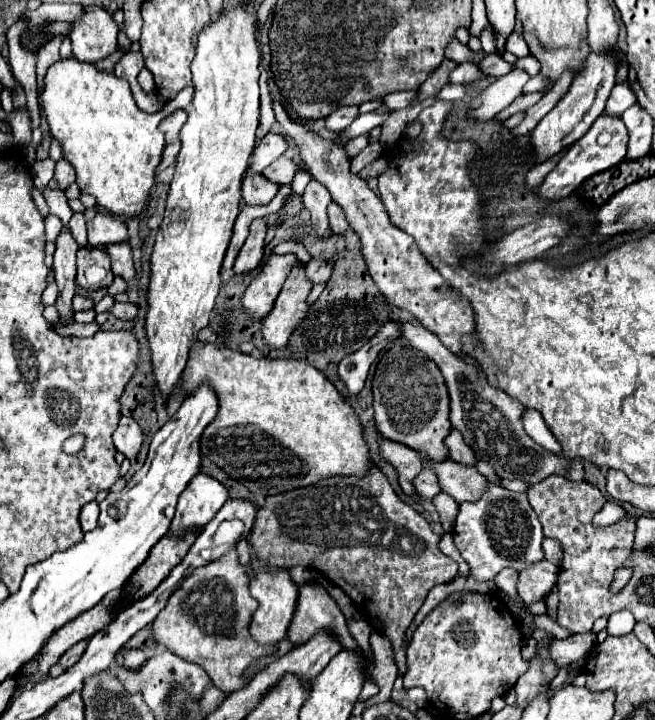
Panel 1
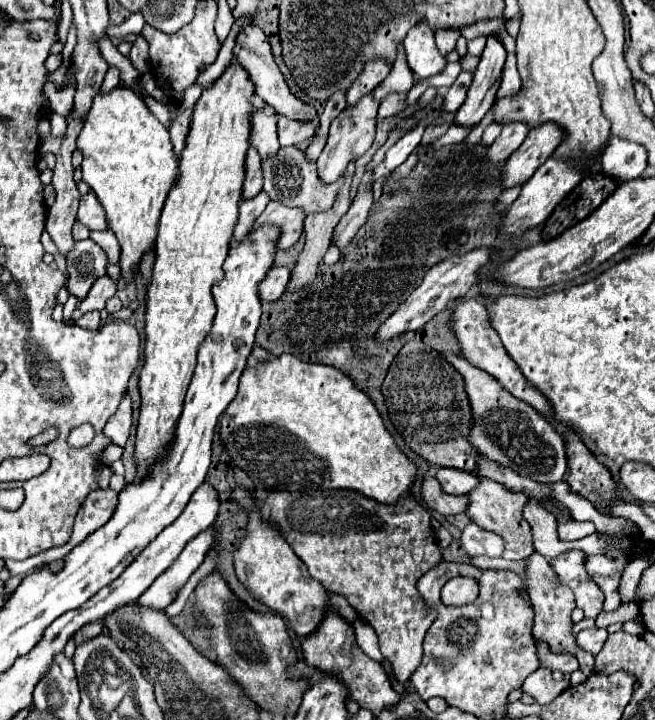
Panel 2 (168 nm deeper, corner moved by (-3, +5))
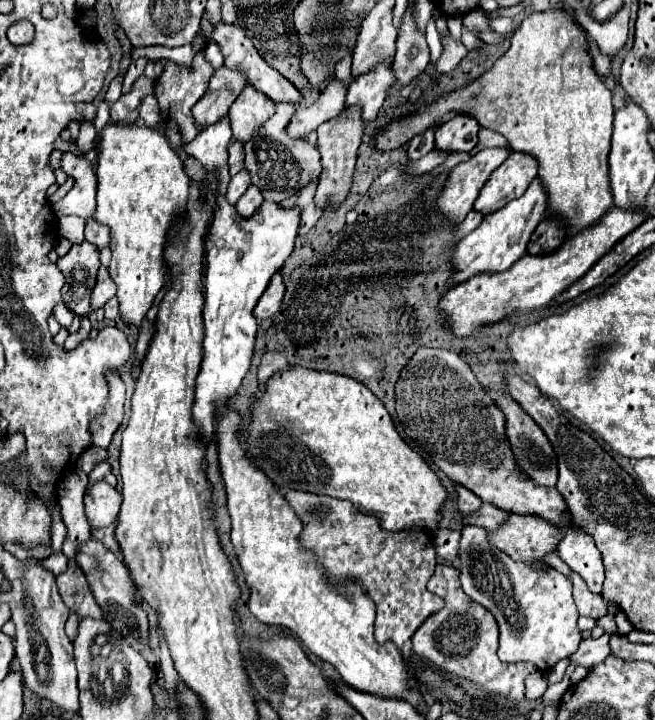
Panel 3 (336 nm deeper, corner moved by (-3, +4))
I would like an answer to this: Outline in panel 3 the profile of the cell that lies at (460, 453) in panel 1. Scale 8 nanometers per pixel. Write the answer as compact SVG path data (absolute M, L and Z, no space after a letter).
M565 513L565 517L561 517L559 529L561 529L561 535L563 535L561 541L559 541L559 545L557 545L561 559L571 567L571 571L579 573L579 575L585 579L587 587L593 589L593 593L601 593L605 575L603 575L601 553L597 551L597 547L595 547L595 543L593 543L593 537L589 537L589 533L585 533L585 529L581 529L581 527L575 525L571 519L567 519L567 513Z

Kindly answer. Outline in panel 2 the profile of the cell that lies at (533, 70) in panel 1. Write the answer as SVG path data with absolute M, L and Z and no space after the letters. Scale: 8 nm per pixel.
M461 72L459 78L455 80L455 84L449 88L447 96L445 96L445 104L443 104L443 112L455 112L463 100L465 100L465 92L467 92L467 86L471 82L473 74L471 72Z

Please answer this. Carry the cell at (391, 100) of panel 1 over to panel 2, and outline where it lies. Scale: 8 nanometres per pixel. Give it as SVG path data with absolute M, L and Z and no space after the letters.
M441 28L435 32L435 42L441 54L447 54L451 50L455 50L455 40L461 36L459 28Z

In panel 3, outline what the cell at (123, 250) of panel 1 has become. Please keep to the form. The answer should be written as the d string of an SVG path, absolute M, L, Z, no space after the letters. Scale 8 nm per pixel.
M95 219L87 221L87 227L85 227L85 241L97 245L99 249L101 247L109 247L109 229L101 223L97 223Z

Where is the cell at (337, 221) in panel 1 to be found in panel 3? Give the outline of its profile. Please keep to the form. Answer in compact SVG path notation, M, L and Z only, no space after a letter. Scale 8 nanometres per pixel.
M279 103L275 115L251 141L245 143L245 169L251 173L251 183L261 189L267 201L281 203L283 199L297 193L297 189L303 189L309 185L309 181L315 181L321 175L321 155L317 147L303 139L291 139L285 135L285 125L289 123L295 109L297 107L291 103Z

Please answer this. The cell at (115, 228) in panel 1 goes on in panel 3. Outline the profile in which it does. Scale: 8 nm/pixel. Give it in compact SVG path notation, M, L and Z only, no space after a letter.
M63 153L61 169L75 179L73 189L57 203L53 203L53 211L57 217L77 215L83 219L93 219L95 213L95 189L97 179L91 165L85 159L79 159L73 153Z

